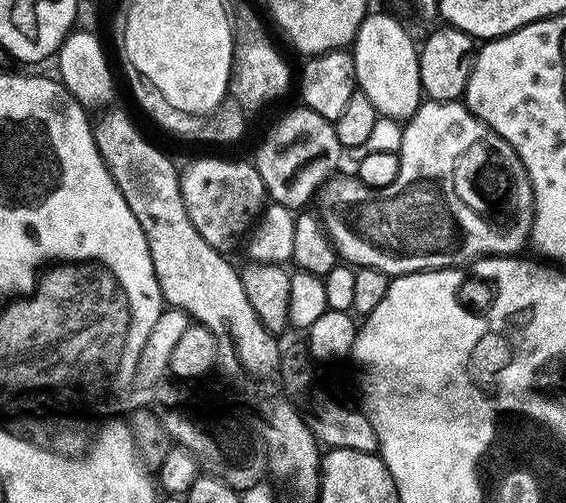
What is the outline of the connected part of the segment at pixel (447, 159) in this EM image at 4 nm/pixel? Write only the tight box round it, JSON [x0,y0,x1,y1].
[326,100,536,279]

